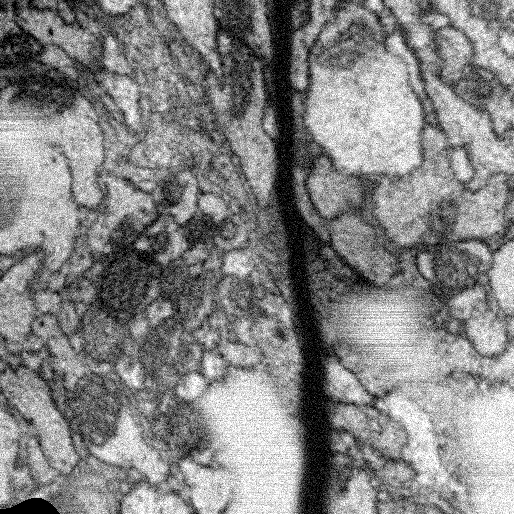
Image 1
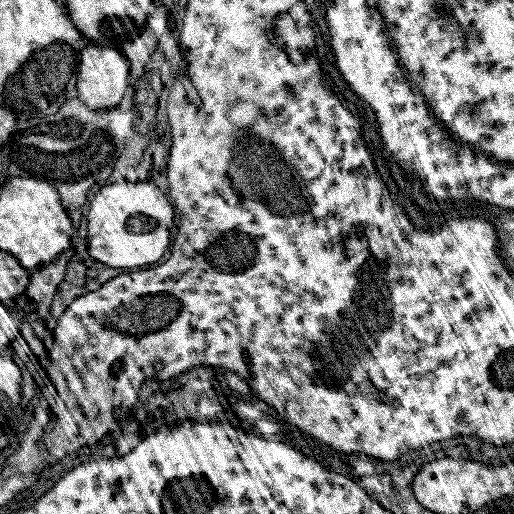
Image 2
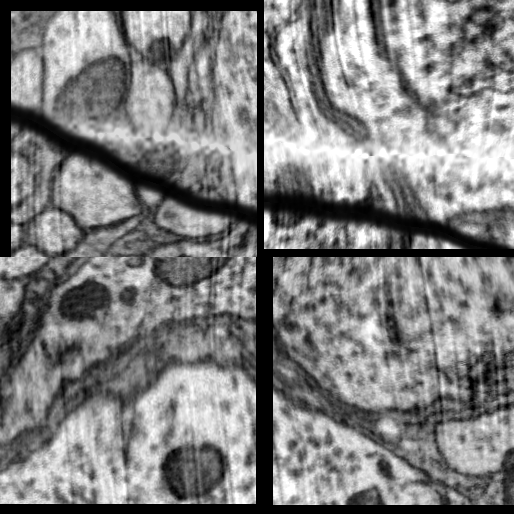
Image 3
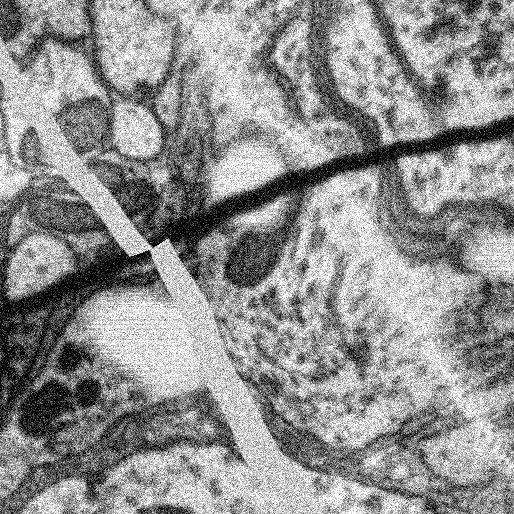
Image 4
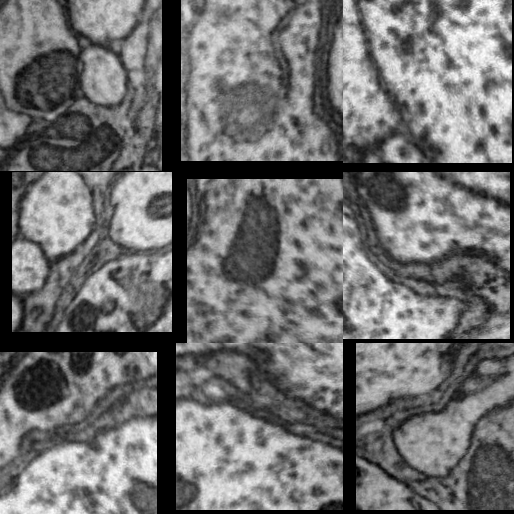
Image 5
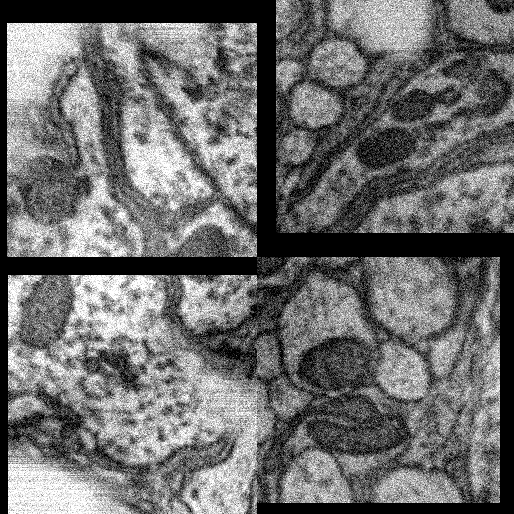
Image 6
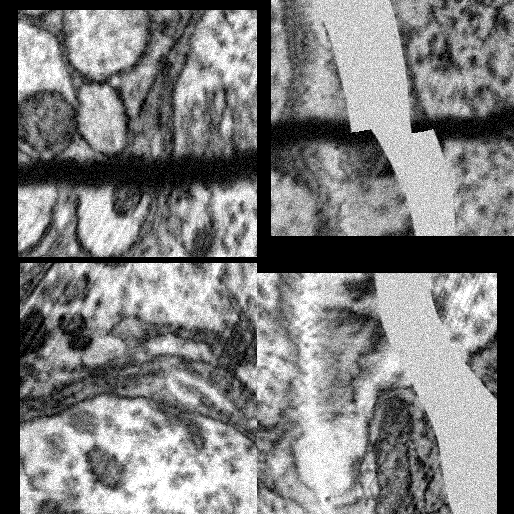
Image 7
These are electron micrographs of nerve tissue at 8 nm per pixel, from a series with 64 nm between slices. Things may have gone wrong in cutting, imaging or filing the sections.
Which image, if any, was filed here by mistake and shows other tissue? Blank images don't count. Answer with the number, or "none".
1

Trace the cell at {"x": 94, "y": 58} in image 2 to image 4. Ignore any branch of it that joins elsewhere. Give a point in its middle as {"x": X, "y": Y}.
{"x": 137, "y": 133}

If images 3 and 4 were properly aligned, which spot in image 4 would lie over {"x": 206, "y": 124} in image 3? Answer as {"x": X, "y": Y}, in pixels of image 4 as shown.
{"x": 203, "y": 151}

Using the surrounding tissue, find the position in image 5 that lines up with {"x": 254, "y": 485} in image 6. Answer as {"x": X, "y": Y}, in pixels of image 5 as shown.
{"x": 465, "y": 433}

